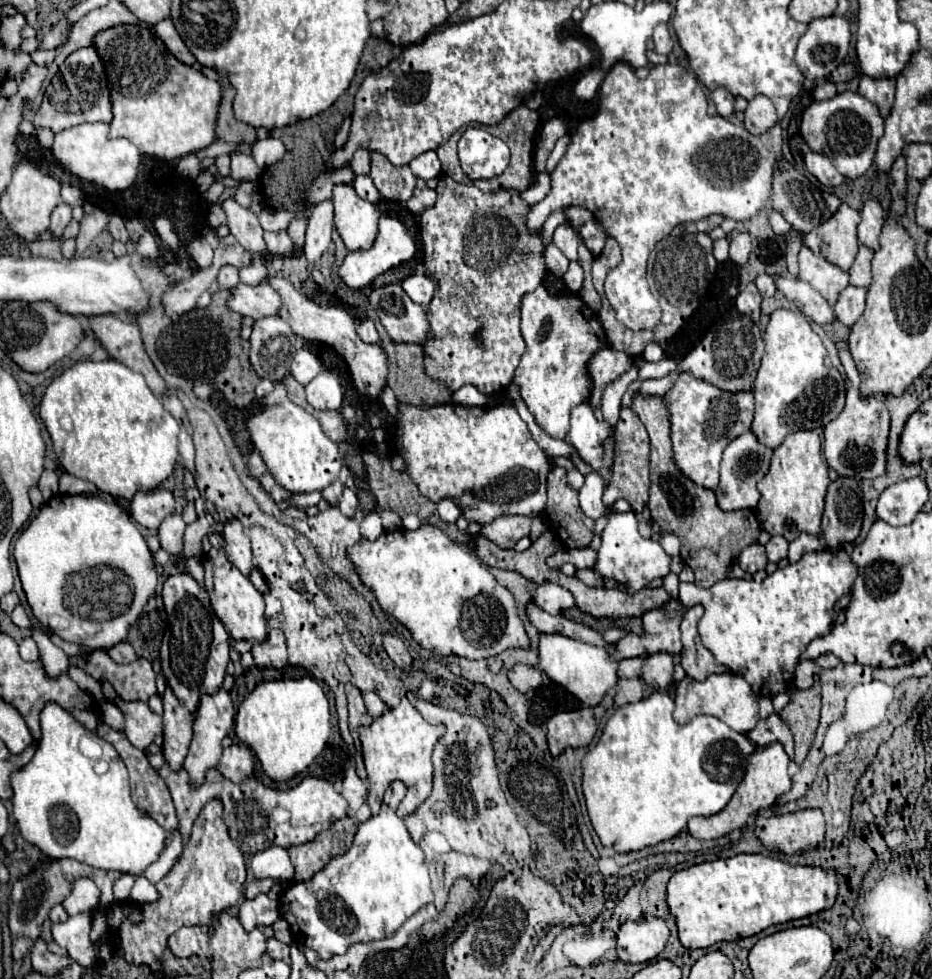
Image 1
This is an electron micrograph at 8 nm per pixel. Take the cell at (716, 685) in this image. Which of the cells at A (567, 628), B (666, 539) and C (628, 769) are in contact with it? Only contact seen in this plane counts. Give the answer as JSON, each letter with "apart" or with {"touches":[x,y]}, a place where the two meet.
{"A":"apart","B":"apart","C":{"touches":[702,714]}}

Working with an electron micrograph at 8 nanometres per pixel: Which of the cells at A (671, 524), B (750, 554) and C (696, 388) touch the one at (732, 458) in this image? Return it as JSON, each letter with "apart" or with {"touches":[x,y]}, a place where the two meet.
{"A":{"touches":[729,510]},"B":"apart","C":{"touches":[722,455]}}

